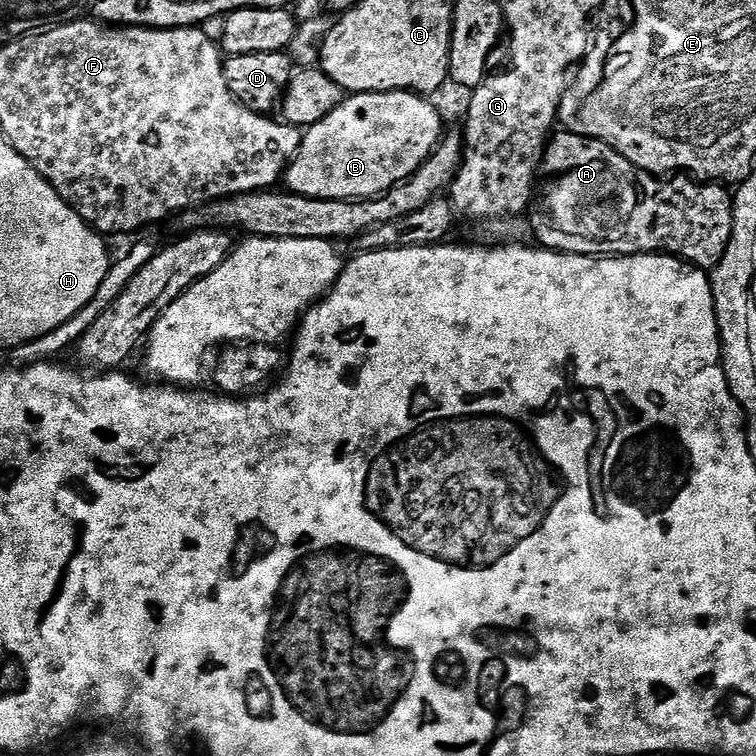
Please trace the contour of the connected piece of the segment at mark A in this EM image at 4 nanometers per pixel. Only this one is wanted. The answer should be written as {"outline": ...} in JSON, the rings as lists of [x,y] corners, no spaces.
{"outline":[[[557,131],[544,149],[542,172],[548,175],[548,181],[542,184],[544,196],[535,197],[526,220],[532,223],[533,234],[541,240],[537,241],[553,252],[597,258],[664,253],[678,256],[698,268],[711,270],[724,256],[732,237],[734,196],[723,183],[700,183],[687,175],[676,174],[671,177],[672,184],[667,184],[664,181],[667,179],[635,168],[625,156],[601,140],[591,140],[577,132]]]}

